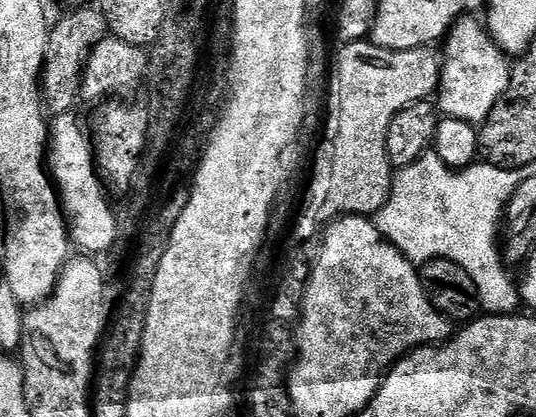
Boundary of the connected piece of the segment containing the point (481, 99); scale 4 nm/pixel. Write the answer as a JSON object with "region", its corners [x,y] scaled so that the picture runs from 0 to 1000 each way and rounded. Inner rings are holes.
{"region":[[[864,38],[847,55],[840,79],[828,94],[832,129],[828,120],[828,146],[825,153],[825,180],[817,194],[813,218],[813,252],[830,281],[866,288],[879,297],[897,297],[910,288],[918,259],[935,235],[944,230],[946,216],[951,213],[951,192],[955,185],[953,141],[922,103],[914,89],[912,70],[890,53],[890,41]]]}

